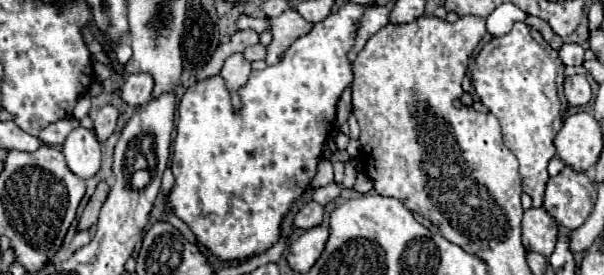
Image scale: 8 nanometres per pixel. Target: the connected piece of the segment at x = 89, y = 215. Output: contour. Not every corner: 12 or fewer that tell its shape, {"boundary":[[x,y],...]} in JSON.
{"boundary":[[97,185],[83,211],[77,229],[89,229],[97,223],[109,185]]}

